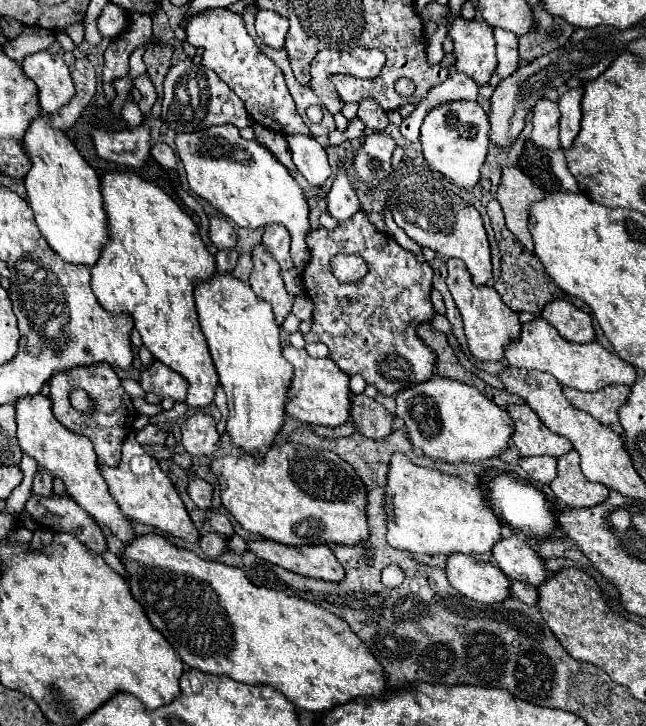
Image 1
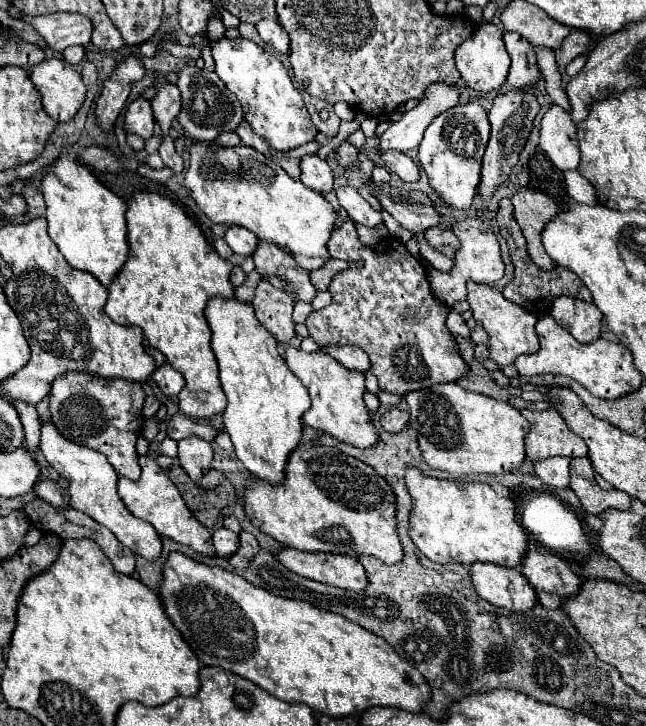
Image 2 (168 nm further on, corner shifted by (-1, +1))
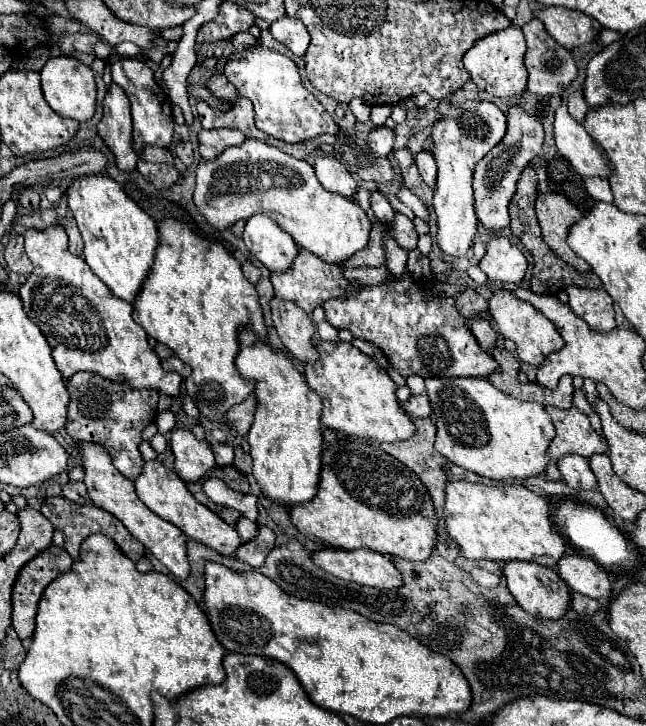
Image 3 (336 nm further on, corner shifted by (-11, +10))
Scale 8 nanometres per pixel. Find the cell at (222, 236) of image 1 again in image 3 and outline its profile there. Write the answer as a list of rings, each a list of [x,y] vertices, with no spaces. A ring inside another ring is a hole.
[[[255,214],[247,220],[243,242],[247,250],[271,272],[289,270],[299,254],[295,240],[285,230],[281,230],[279,224],[263,214]]]

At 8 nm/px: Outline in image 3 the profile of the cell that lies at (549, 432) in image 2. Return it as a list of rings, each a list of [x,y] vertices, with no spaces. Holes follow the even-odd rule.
[[[545,408],[555,424],[557,436],[549,446],[549,456],[559,460],[565,454],[579,454],[583,458],[591,458],[595,454],[605,454],[609,450],[607,440],[597,434],[589,422],[589,418],[579,408],[559,410]]]

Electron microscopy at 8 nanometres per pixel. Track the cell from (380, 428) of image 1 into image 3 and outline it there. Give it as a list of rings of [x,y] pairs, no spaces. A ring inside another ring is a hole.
[[[427,394],[411,396],[407,402],[403,402],[403,408],[407,410],[407,414],[409,414],[411,418],[429,418],[431,412],[433,412]]]

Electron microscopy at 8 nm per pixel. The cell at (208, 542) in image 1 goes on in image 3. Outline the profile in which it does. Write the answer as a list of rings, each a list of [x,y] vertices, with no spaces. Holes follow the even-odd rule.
[[[239,518],[237,532],[239,532],[239,536],[241,536],[243,542],[249,542],[251,538],[257,536],[257,524],[251,522],[251,520],[247,520],[247,518]]]

